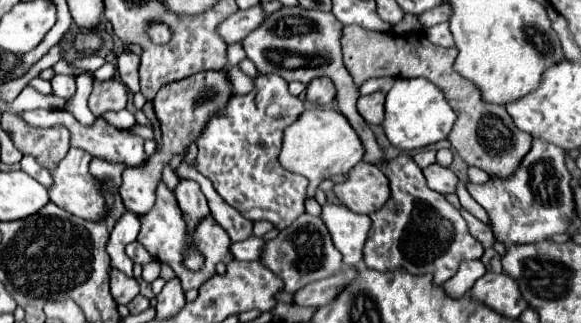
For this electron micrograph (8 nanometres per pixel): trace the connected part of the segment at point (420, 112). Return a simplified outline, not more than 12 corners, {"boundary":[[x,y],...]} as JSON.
{"boundary":[[395,79],[383,129],[411,151],[447,139],[457,115],[429,79]]}

